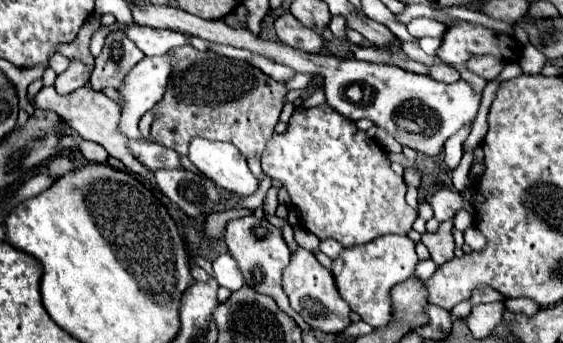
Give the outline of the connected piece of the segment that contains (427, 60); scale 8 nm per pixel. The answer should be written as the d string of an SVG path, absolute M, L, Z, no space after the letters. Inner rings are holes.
M404 42L402 48L404 48L404 52L406 52L412 60L422 62L422 64L426 64L426 66L432 66L432 64L444 64L438 56L428 56L426 52L422 52L420 46L418 46L418 42Z

